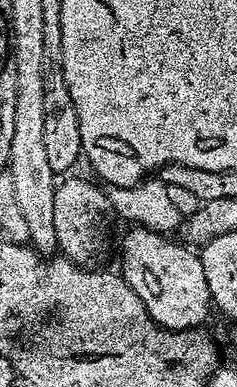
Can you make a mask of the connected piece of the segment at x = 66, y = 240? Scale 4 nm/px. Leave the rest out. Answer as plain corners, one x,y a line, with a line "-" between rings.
83,178
62,179
55,194
54,223
57,248
66,259
81,267
98,267
107,256
111,222
112,204
108,193

